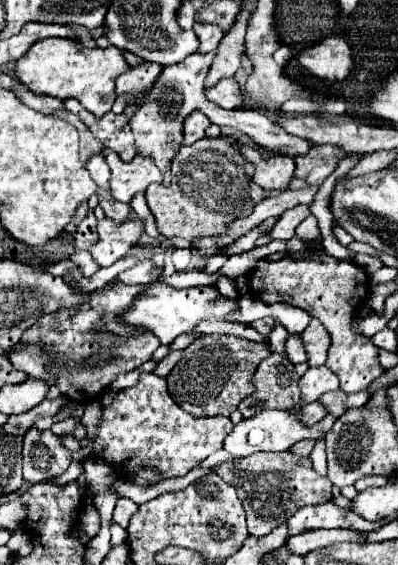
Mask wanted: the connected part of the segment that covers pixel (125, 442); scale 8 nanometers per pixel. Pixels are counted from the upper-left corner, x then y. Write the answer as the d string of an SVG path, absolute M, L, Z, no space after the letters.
M141 373L139 383L135 387L119 391L119 395L115 397L115 403L111 403L111 407L103 409L103 421L101 421L97 439L93 443L93 453L109 463L115 463L117 469L123 467L127 471L137 471L147 465L147 467L161 471L163 477L177 477L177 475L185 475L187 471L197 467L205 457L219 451L223 447L223 439L231 433L231 429L233 429L233 423L229 417L219 415L219 417L197 419L197 417L185 413L169 397L163 377Z

